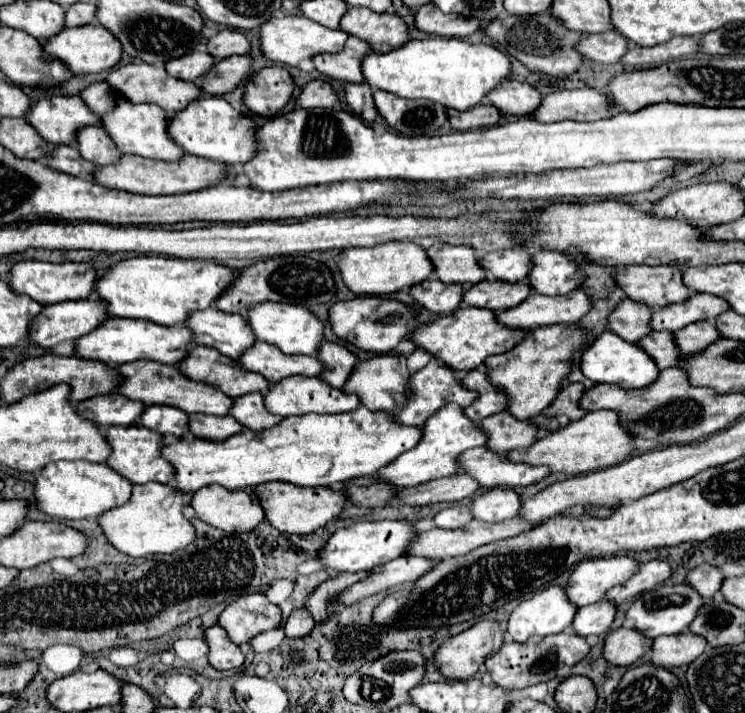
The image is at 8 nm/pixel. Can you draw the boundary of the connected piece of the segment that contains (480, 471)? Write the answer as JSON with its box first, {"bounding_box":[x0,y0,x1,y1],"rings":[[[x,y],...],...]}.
{"bounding_box":[460,447,550,487],"rings":[[[488,447],[468,449],[460,455],[464,473],[472,475],[482,487],[528,487],[550,475],[548,467],[534,467],[528,463],[508,461],[506,455]]]}

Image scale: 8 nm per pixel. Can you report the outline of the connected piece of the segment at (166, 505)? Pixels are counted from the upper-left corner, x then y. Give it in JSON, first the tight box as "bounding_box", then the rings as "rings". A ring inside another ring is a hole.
{"bounding_box":[98,483,196,557],"rings":[[[144,483],[134,485],[128,503],[102,513],[98,521],[108,541],[130,557],[144,557],[148,553],[176,553],[186,549],[196,537],[192,523],[184,515],[186,505],[188,503],[184,501],[184,493],[180,493],[180,489],[166,483]]]}

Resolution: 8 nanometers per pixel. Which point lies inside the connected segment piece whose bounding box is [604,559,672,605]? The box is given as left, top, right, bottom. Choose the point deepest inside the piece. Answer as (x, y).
(648, 576)

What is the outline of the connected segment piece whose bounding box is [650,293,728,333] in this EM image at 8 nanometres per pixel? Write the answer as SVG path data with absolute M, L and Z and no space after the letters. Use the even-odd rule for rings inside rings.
M696 293L684 303L674 303L656 311L650 319L654 331L678 331L686 325L702 319L716 319L720 313L728 311L728 301L722 297L712 297L710 293Z

